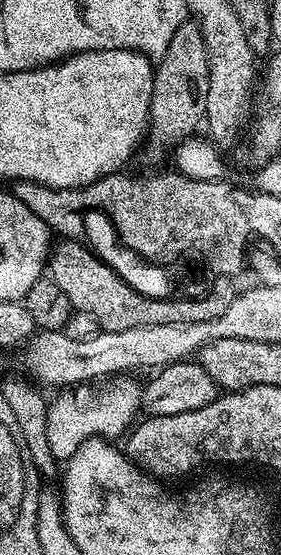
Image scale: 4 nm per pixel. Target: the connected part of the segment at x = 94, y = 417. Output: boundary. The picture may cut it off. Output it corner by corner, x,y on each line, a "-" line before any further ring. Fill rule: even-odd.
115,377
110,381
100,382
96,386
100,387
88,395
83,389
76,390
76,401
83,403
87,399
87,407
78,407
75,403
63,403
60,407
48,406
47,436
49,449
55,454
56,460
71,459
73,453
77,453
77,449
81,449
81,445
92,437
115,441
118,440
118,435
126,436
132,430
136,422
135,414
140,414
143,406
143,387
137,380
129,378
133,377

